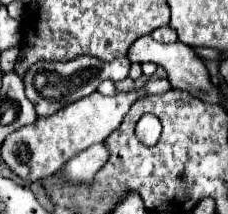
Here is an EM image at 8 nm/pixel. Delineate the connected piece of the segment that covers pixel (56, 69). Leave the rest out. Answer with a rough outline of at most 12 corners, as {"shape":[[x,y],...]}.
{"shape":[[127,57],[41,61],[25,75],[37,117],[129,75]]}

